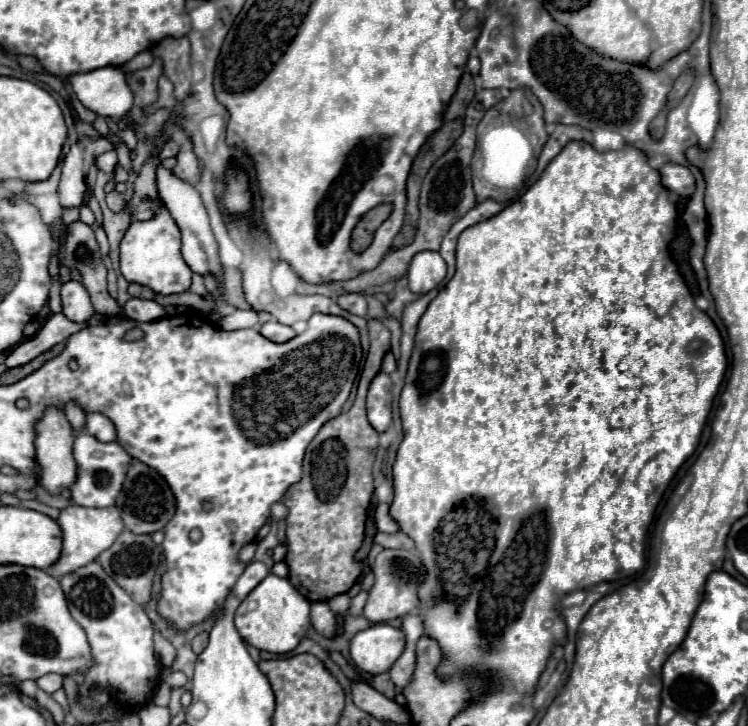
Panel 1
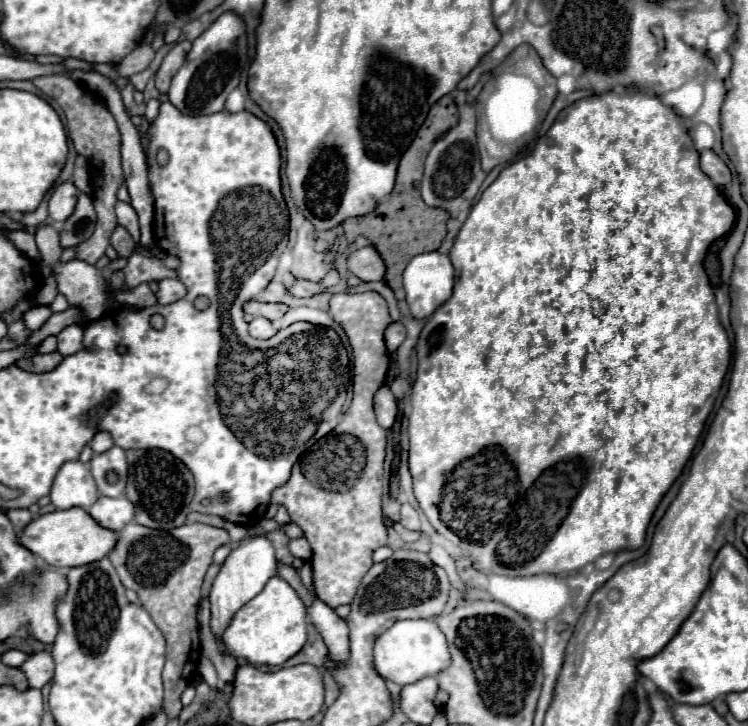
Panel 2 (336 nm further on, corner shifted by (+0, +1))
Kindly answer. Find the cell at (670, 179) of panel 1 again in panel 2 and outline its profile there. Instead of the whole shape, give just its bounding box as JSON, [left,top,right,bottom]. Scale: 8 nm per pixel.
[700,150,732,186]

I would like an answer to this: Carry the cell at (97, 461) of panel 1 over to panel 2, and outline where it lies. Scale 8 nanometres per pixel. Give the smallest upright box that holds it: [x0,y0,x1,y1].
[90,446,128,496]

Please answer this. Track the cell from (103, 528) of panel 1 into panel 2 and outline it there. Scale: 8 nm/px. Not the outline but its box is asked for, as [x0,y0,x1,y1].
[88,496,134,532]

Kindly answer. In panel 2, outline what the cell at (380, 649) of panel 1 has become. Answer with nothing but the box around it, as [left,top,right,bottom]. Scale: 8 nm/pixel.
[374,620,450,686]

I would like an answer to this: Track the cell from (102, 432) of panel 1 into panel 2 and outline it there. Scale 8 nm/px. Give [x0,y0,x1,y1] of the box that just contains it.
[90,432,114,454]

